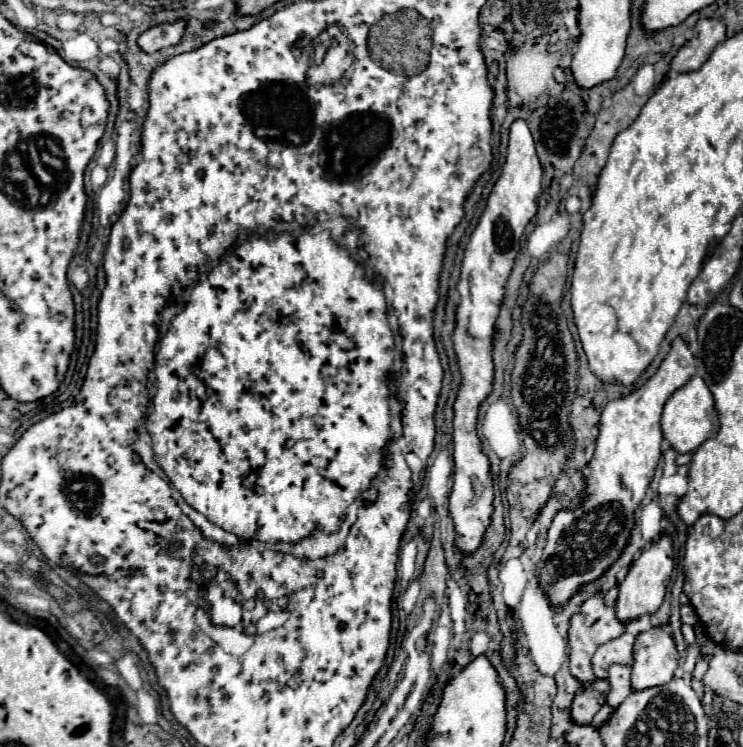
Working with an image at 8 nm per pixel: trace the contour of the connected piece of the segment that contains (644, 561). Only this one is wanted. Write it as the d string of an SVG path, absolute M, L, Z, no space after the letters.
M662 535L658 543L654 543L652 547L648 547L640 553L640 557L632 563L626 579L620 583L620 591L618 591L618 599L616 599L618 619L622 619L622 623L628 623L632 619L640 619L642 615L654 613L662 605L666 585L670 583L672 569L674 569L672 539L668 535Z

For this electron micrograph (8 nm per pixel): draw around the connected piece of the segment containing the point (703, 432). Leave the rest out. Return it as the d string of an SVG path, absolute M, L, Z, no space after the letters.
M692 377L684 387L674 391L674 395L666 401L664 413L660 419L662 435L670 443L676 453L692 453L696 451L706 439L718 433L718 417L714 409L712 393L708 391L706 383L700 377Z

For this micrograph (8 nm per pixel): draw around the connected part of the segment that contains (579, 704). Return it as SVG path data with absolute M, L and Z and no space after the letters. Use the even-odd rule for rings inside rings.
M596 679L590 685L582 687L582 691L578 691L578 695L574 697L574 703L570 705L570 719L574 719L576 725L590 725L592 717L606 703L608 691L610 685L602 679Z

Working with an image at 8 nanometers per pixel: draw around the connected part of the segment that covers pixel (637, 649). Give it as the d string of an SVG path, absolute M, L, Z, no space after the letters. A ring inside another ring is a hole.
M652 627L634 643L630 683L634 691L666 685L678 667L678 651L668 627Z

